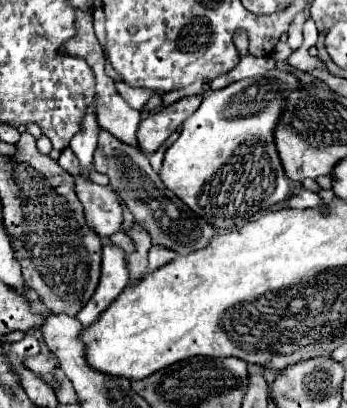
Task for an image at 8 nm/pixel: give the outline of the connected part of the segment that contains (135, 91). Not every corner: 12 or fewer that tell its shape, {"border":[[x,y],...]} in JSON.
{"border":[[116,80],[118,94],[136,110],[148,102],[152,90],[126,86]]}

